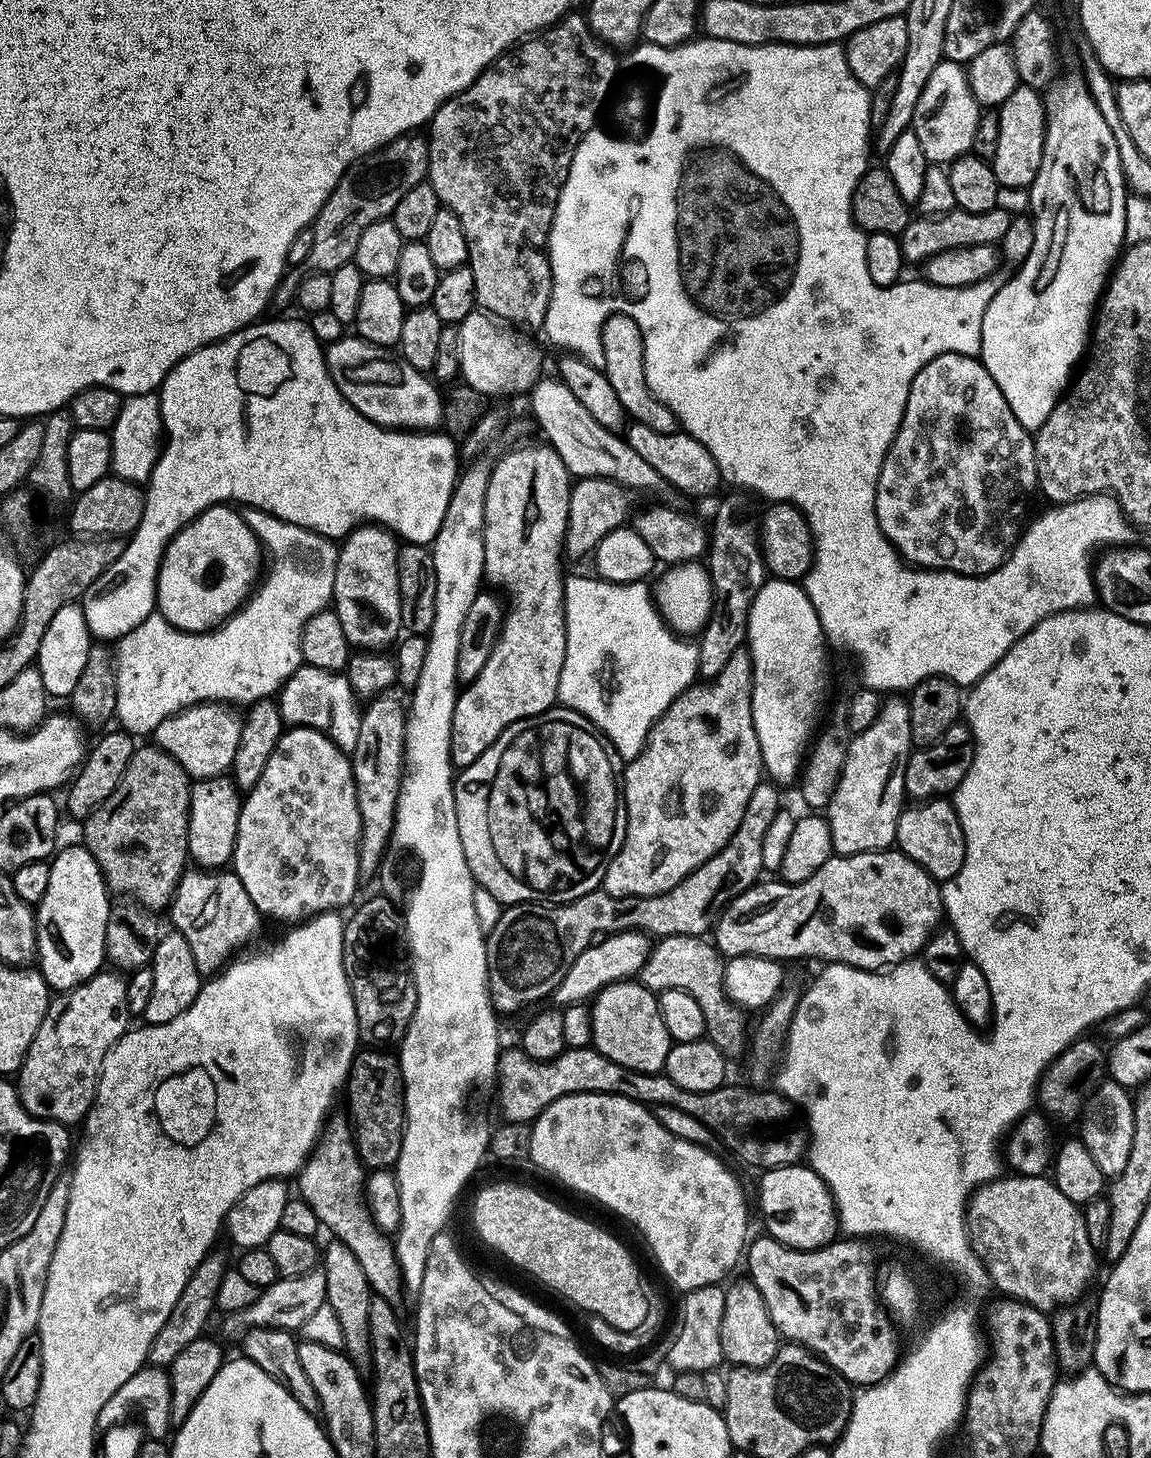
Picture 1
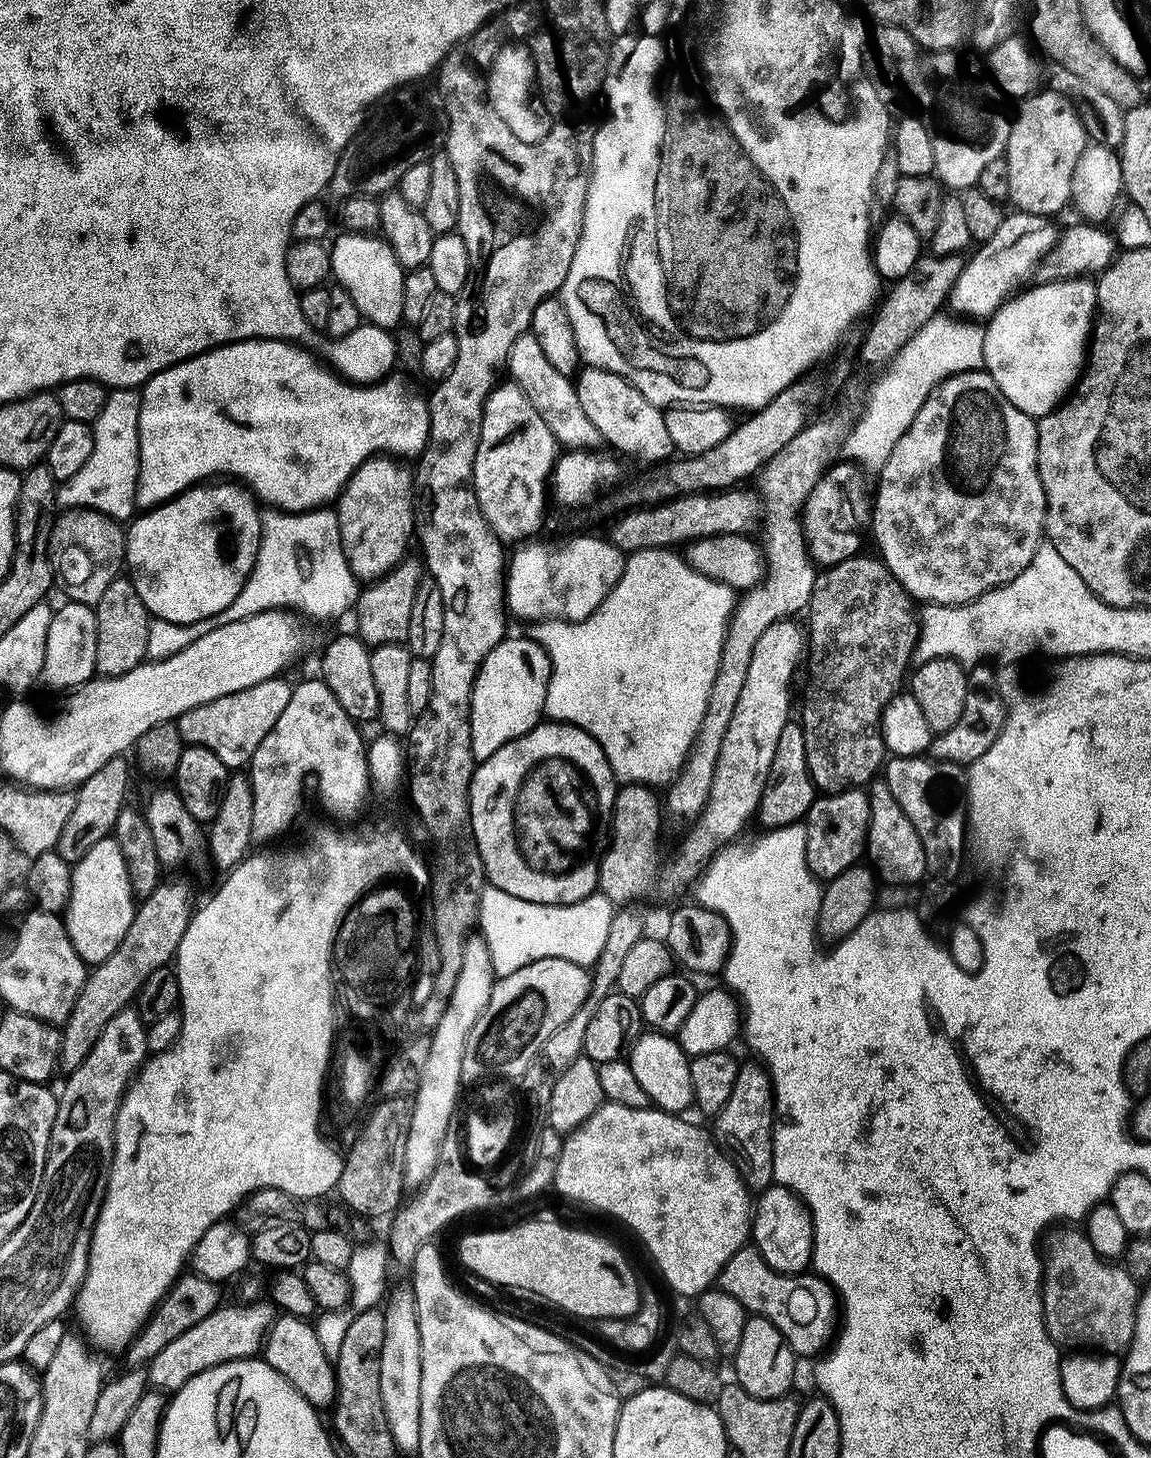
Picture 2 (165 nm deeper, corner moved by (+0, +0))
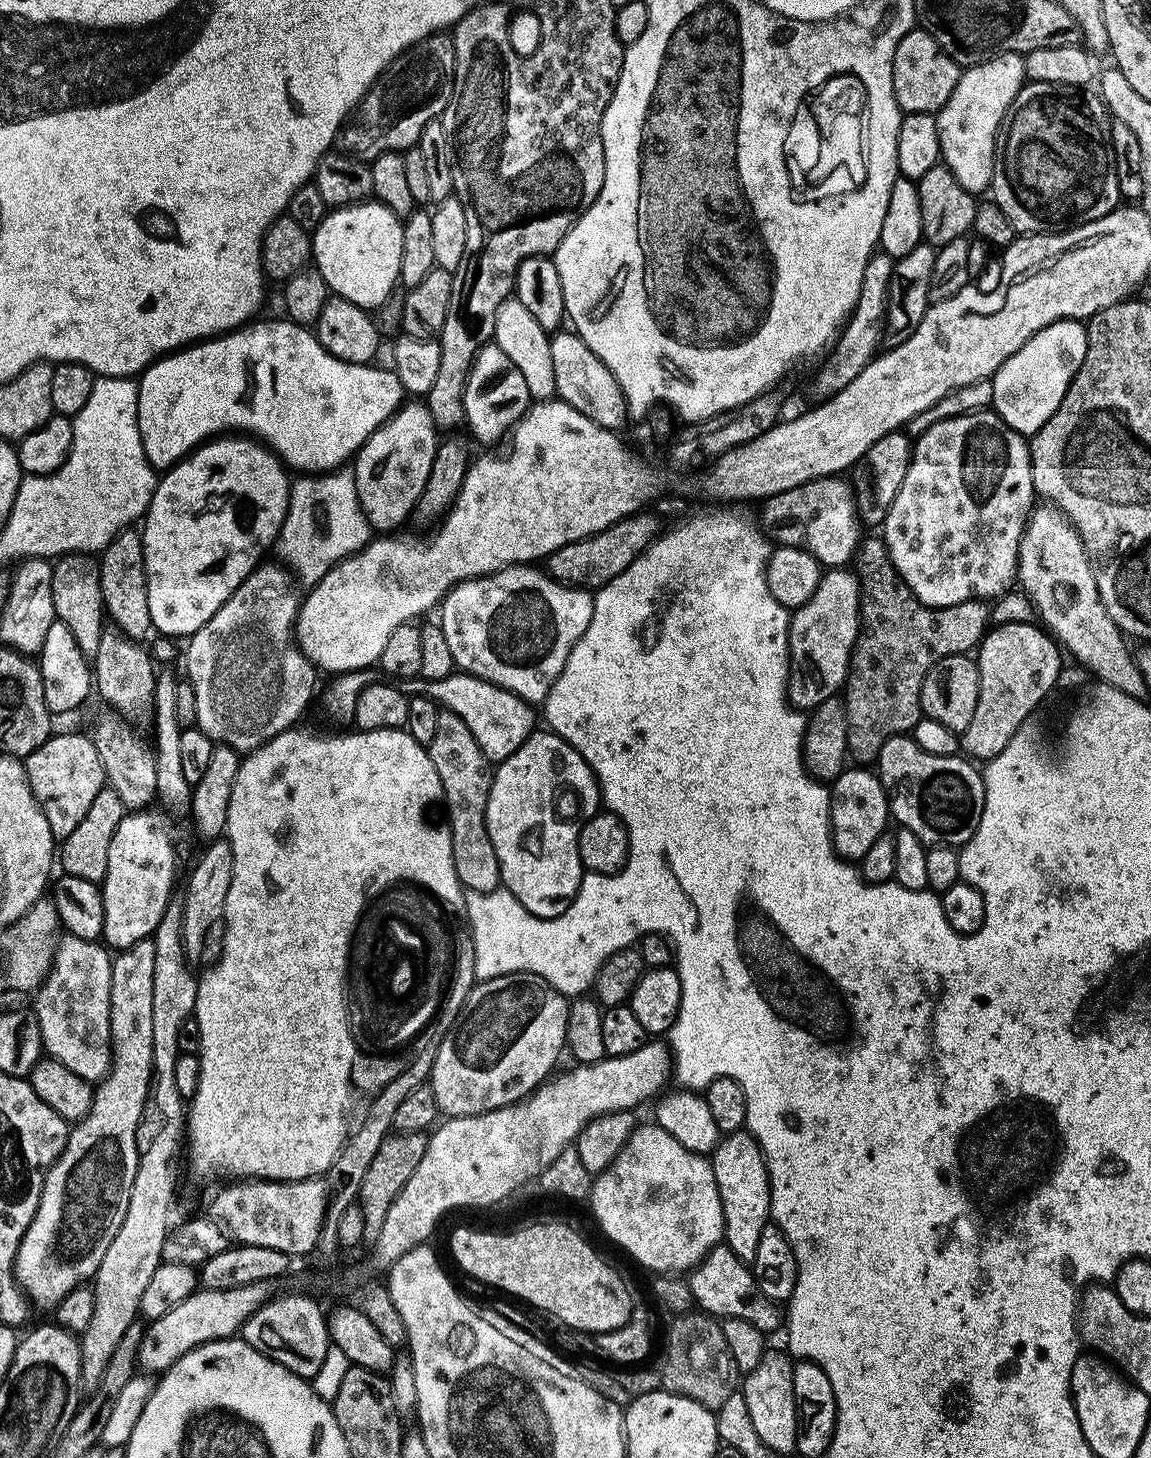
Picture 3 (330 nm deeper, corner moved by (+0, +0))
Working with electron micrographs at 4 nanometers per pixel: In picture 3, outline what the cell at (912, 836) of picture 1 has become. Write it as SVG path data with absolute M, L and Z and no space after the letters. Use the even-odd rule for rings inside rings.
M911 735L895 736L890 742L886 742L886 746L882 746L882 754L878 761L878 775L884 784L884 789L888 792L891 819L895 823L897 820L903 831L914 834L929 849L962 850L980 829L988 787L984 784L983 771L971 759L960 754L948 757L928 754Z

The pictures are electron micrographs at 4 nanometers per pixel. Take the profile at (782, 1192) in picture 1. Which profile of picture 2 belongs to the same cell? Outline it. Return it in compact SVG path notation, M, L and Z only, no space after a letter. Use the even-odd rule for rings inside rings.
M771 1186L761 1200L754 1204L751 1239L764 1261L783 1276L802 1276L812 1268L812 1255L816 1245L816 1231L812 1212L796 1193L789 1188Z

